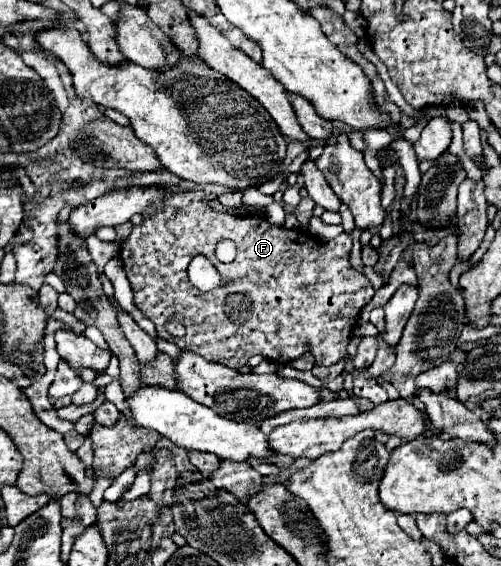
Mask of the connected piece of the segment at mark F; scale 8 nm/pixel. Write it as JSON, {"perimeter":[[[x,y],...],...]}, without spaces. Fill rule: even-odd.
{"perimeter":[[[198,189],[198,191],[176,193],[176,195],[172,195],[172,199],[168,199],[168,203],[164,203],[164,207],[160,207],[160,211],[144,211],[144,215],[142,215],[144,221],[142,221],[140,225],[136,225],[136,227],[132,229],[132,233],[128,235],[128,239],[120,245],[120,259],[122,259],[122,263],[124,263],[126,277],[128,277],[130,285],[132,285],[132,291],[134,291],[134,305],[156,325],[156,331],[158,331],[160,339],[166,339],[166,341],[170,341],[170,343],[176,343],[182,351],[198,353],[198,355],[202,355],[204,359],[214,361],[214,363],[222,363],[222,365],[226,365],[226,367],[230,367],[230,369],[240,369],[240,367],[244,367],[246,361],[248,361],[252,355],[262,355],[264,359],[270,359],[270,361],[280,363],[280,365],[286,365],[288,361],[294,361],[294,359],[298,359],[298,357],[304,355],[304,353],[312,353],[314,359],[316,359],[316,365],[324,365],[324,367],[330,367],[330,365],[342,361],[342,359],[346,357],[346,345],[348,345],[348,341],[350,341],[350,335],[352,335],[352,329],[354,329],[354,325],[356,325],[356,319],[358,319],[362,307],[374,297],[374,287],[372,287],[372,283],[366,279],[366,275],[362,275],[362,273],[358,273],[356,269],[352,269],[352,265],[350,265],[350,261],[348,261],[350,249],[352,249],[352,239],[350,239],[350,235],[348,235],[348,233],[342,233],[342,235],[338,235],[336,239],[324,243],[324,241],[316,239],[312,233],[308,233],[306,229],[286,229],[286,227],[270,225],[262,215],[252,215],[252,217],[246,215],[246,217],[240,217],[240,215],[230,215],[230,213],[216,213],[216,211],[214,211],[204,199],[200,199],[200,197],[202,197],[202,191],[200,191],[200,189]],[[222,239],[232,239],[232,241],[236,243],[238,255],[236,255],[234,263],[228,263],[228,265],[226,265],[226,263],[220,263],[220,261],[216,259],[214,247],[216,247],[216,243],[222,241]],[[196,255],[204,255],[204,257],[222,273],[222,277],[230,279],[230,285],[218,287],[218,289],[214,289],[214,291],[210,291],[210,293],[200,293],[196,287],[188,285],[186,269],[188,269],[188,263],[192,261],[192,257],[196,257]],[[168,319],[180,321],[180,323],[186,327],[188,335],[184,335],[182,339],[174,339],[170,333],[166,333],[164,325],[166,325]]]}

